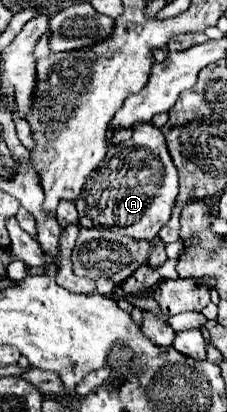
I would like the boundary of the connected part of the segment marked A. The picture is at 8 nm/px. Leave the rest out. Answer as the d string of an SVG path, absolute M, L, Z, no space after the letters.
M138 122L132 126L134 134L128 142L120 142L116 146L110 146L104 164L100 164L90 176L86 178L84 190L76 198L76 208L80 216L80 226L82 228L102 228L102 230L112 230L118 234L126 234L136 240L154 240L160 232L160 228L170 220L170 212L174 208L176 196L178 196L178 172L170 160L164 136L160 128L156 128L150 122Z

